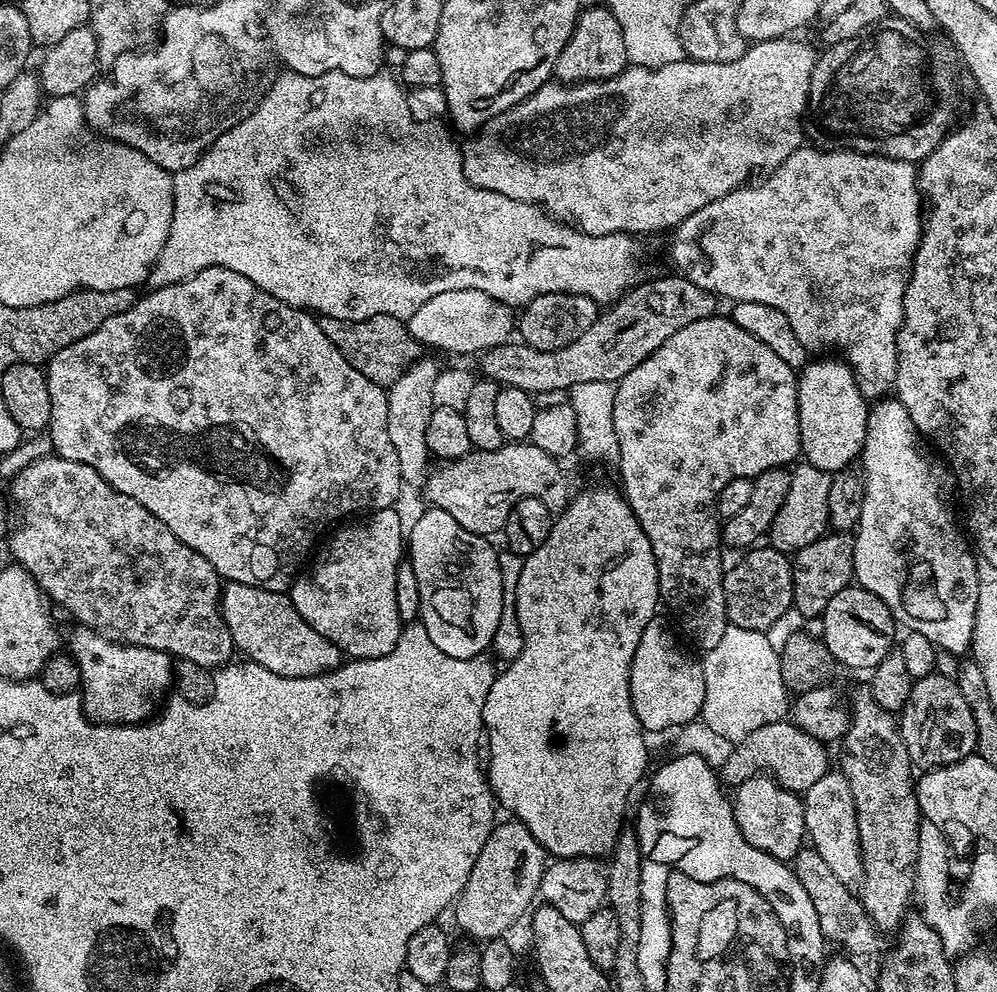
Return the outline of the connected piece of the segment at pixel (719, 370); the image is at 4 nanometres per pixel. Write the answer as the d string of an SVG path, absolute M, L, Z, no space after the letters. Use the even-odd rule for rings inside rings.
M715 314L694 321L678 330L678 334L670 334L650 358L643 360L630 374L618 381L617 398L614 400L614 428L617 430L618 446L620 447L620 480L624 483L622 495L632 508L632 513L638 518L646 538L650 538L650 546L654 550L654 558L658 566L658 582L660 583L660 598L669 604L681 616L680 624L684 632L700 647L701 653L714 650L718 642L722 642L722 634L729 626L726 614L726 594L724 593L724 574L726 564L720 561L722 549L722 524L716 515L716 499L726 486L726 482L734 482L734 478L754 478L771 468L782 468L791 465L801 455L800 451L800 415L798 414L798 376L766 342L758 342L754 334L746 334L742 326L738 326L727 315Z

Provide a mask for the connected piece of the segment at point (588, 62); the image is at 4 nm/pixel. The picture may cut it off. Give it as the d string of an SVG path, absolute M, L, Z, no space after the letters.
M585 7L576 18L576 25L562 46L562 54L554 62L555 79L565 86L583 86L597 80L609 80L612 76L622 74L629 67L626 42L622 42L622 30L608 9Z

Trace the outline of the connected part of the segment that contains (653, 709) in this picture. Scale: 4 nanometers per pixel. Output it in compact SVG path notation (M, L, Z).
M658 614L646 624L629 668L631 702L641 727L649 733L680 728L695 721L705 702L703 663L684 652L669 622Z

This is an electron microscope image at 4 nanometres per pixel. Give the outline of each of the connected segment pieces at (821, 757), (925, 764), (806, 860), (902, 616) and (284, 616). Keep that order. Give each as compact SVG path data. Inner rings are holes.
M787 719L770 722L766 726L758 726L758 730L733 743L730 758L722 767L722 780L725 785L739 786L750 778L767 773L786 790L803 794L814 786L814 782L818 782L818 778L830 771L827 750L823 741Z
M940 675L923 676L915 681L904 711L898 716L902 742L913 765L920 770L945 768L976 752L976 730L970 706L962 698L955 679Z
M811 846L801 848L794 861L794 871L798 882L806 889L806 894L810 894L810 902L814 902L814 910L818 910L818 922L824 935L825 941L840 944L839 951L847 956L858 970L865 974L876 974L880 971L880 961L882 959L882 948L880 952L881 933L875 924L872 923L870 914L864 909L863 899L856 896L851 887L843 884L841 879L836 877L834 870L826 866L826 861L822 854L818 854Z
M881 398L868 409L868 421L866 422L866 438L864 439L864 450L862 461L862 479L864 482L864 501L862 502L862 514L858 517L860 529L854 532L854 554L852 555L852 570L854 580L857 585L866 590L870 590L892 611L892 618L897 625L903 626L907 631L926 634L930 642L935 644L937 649L948 652L967 653L972 646L972 631L974 630L974 614L978 606L978 570L976 569L977 557L970 547L969 541L960 537L960 532L956 529L956 524L952 521L952 512L948 509L948 504L944 501L944 496L940 493L940 480L932 473L932 464L928 461L926 453L920 449L921 441L918 439L917 430L906 406L895 398Z
M228 582L223 585L220 593L220 612L232 635L233 645L239 651L241 648L248 655L245 657L251 663L266 666L266 670L270 670L274 674L282 674L286 678L310 678L332 672L342 663L340 648L334 646L334 642L330 642L330 638L322 638L322 634L318 634L318 630L314 630L314 626L310 626L304 621L302 614L298 614L291 595L284 592Z

